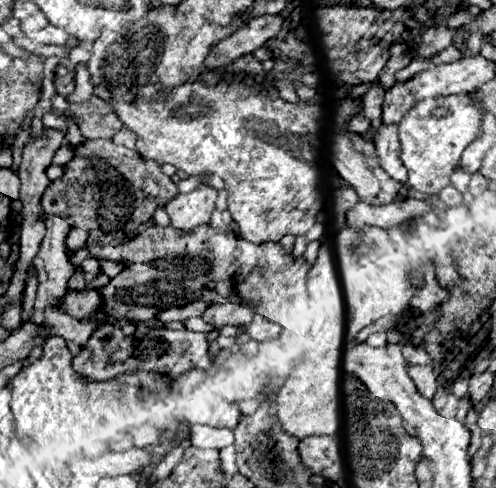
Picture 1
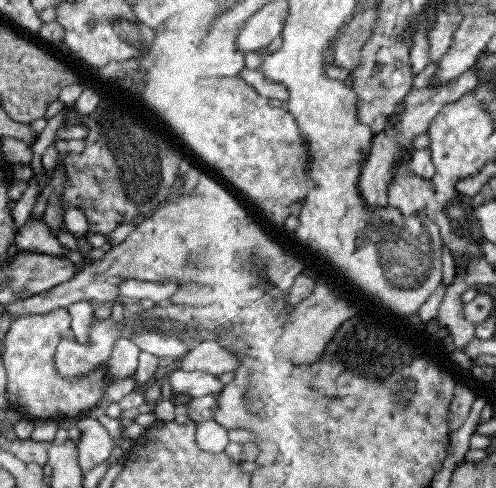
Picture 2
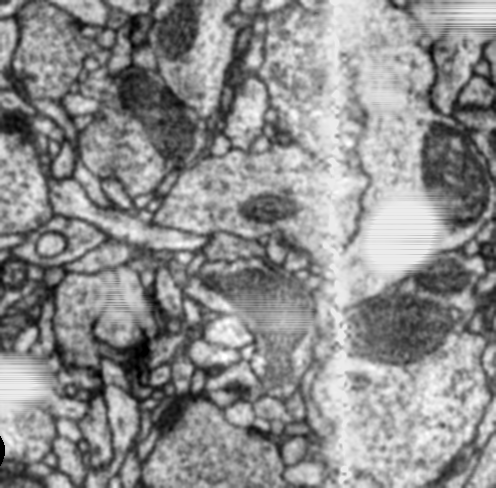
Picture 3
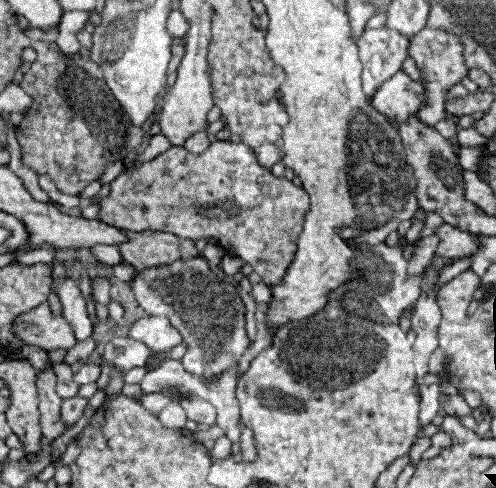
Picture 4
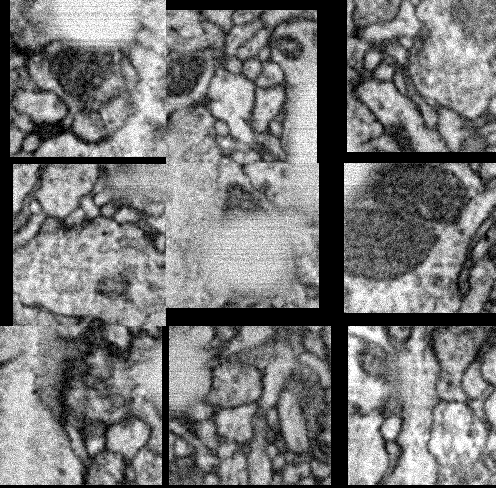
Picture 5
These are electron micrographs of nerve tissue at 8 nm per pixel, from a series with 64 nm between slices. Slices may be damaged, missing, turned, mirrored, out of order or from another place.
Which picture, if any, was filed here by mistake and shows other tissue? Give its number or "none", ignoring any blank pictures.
none

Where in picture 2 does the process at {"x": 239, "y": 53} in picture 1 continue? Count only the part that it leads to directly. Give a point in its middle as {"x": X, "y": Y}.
{"x": 266, "y": 26}

